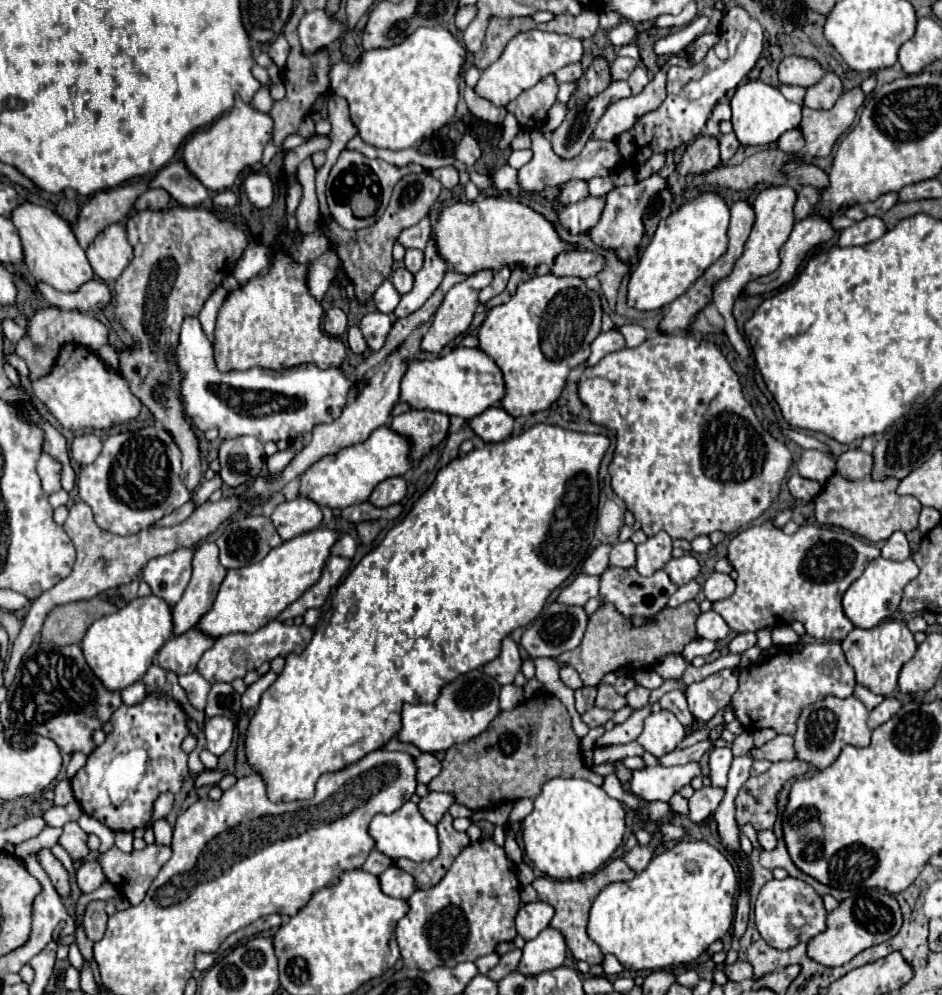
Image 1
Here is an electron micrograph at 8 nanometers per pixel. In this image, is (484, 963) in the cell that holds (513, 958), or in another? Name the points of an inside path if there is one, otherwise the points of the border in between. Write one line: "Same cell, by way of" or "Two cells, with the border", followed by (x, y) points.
Two cells, with the border (486, 975), (492, 968), (494, 968), (494, 966), (496, 966), (496, 964), (498, 964), (498, 962), (500, 961), (500, 956)

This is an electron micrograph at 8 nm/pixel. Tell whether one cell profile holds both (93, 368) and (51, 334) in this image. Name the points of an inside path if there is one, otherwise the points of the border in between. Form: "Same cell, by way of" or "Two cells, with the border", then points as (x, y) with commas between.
Two cells, with the border (31, 382), (50, 374), (54, 364), (57, 362), (61, 349), (66, 344), (85, 346), (94, 351)

